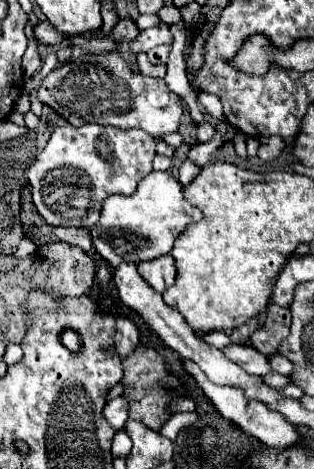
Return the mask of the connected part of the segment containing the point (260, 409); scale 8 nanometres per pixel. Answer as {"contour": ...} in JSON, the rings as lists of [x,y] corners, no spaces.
{"contour":[[[186,361],[184,367],[186,367],[186,371],[196,379],[196,383],[202,387],[204,395],[214,403],[214,407],[218,409],[218,413],[220,413],[224,419],[236,423],[236,425],[242,427],[246,433],[250,433],[250,435],[254,435],[256,439],[260,439],[264,445],[280,449],[280,447],[290,447],[290,445],[294,445],[294,443],[298,441],[296,427],[292,427],[282,415],[278,415],[278,411],[270,411],[270,409],[268,409],[264,403],[260,403],[260,401],[246,399],[244,393],[242,393],[240,389],[236,389],[236,387],[214,385],[192,361]]]}

